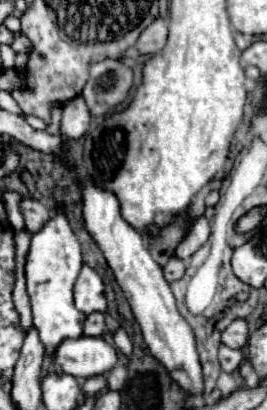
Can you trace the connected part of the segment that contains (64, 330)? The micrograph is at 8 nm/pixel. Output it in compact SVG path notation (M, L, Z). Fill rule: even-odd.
M56 204L56 212L42 226L42 230L32 234L30 252L26 258L26 290L32 302L34 328L40 334L40 340L48 354L54 354L56 346L64 338L80 338L82 324L86 314L76 310L72 300L72 286L82 268L82 252L80 242L74 236L66 210L62 204Z

